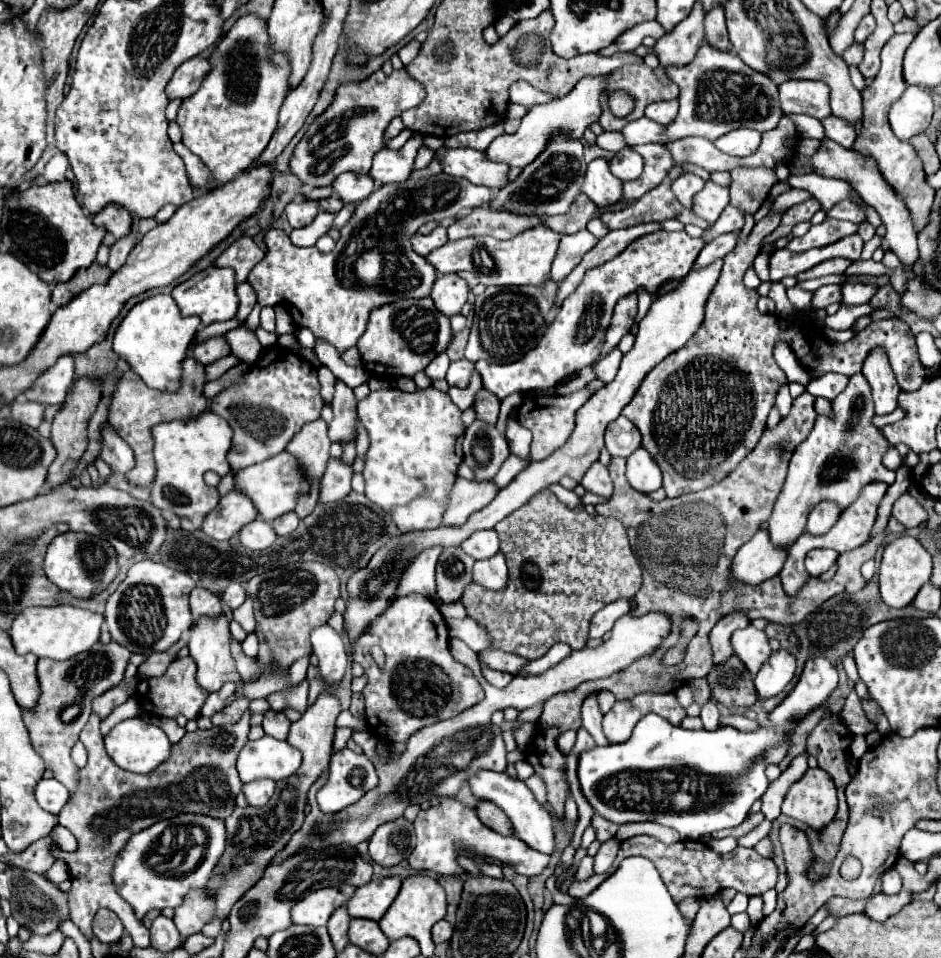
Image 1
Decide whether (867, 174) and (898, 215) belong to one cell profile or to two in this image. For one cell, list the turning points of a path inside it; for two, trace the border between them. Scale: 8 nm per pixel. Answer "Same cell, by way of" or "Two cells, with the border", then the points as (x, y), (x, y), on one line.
Same cell, by way of (890, 200)

